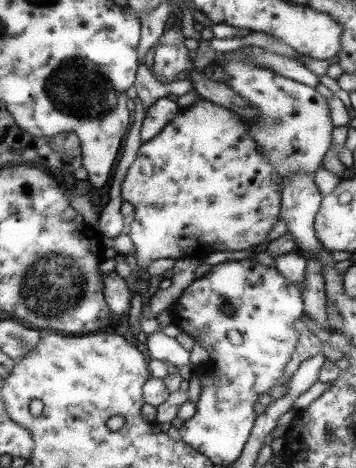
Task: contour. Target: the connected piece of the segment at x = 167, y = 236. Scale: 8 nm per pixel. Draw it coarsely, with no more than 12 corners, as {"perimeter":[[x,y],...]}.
{"perimeter":[[202,98],[120,184],[142,272],[264,242],[281,188]]}

